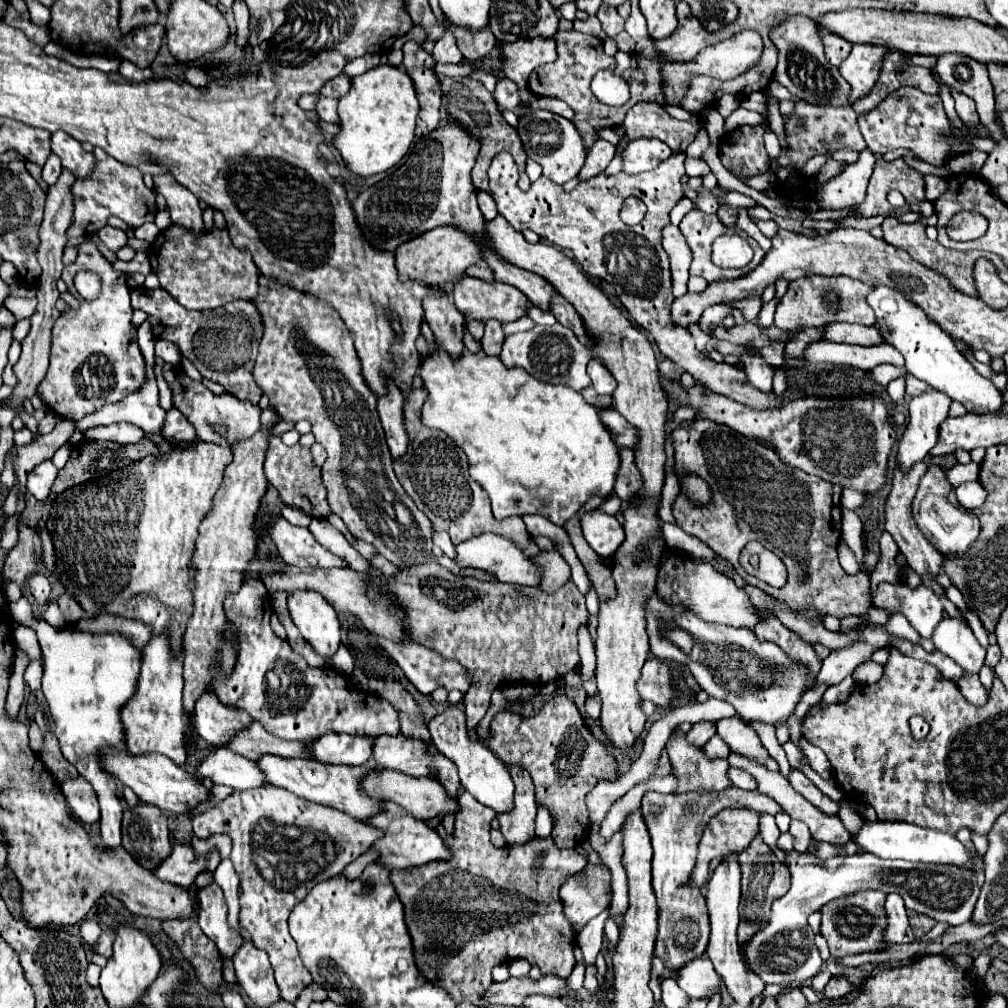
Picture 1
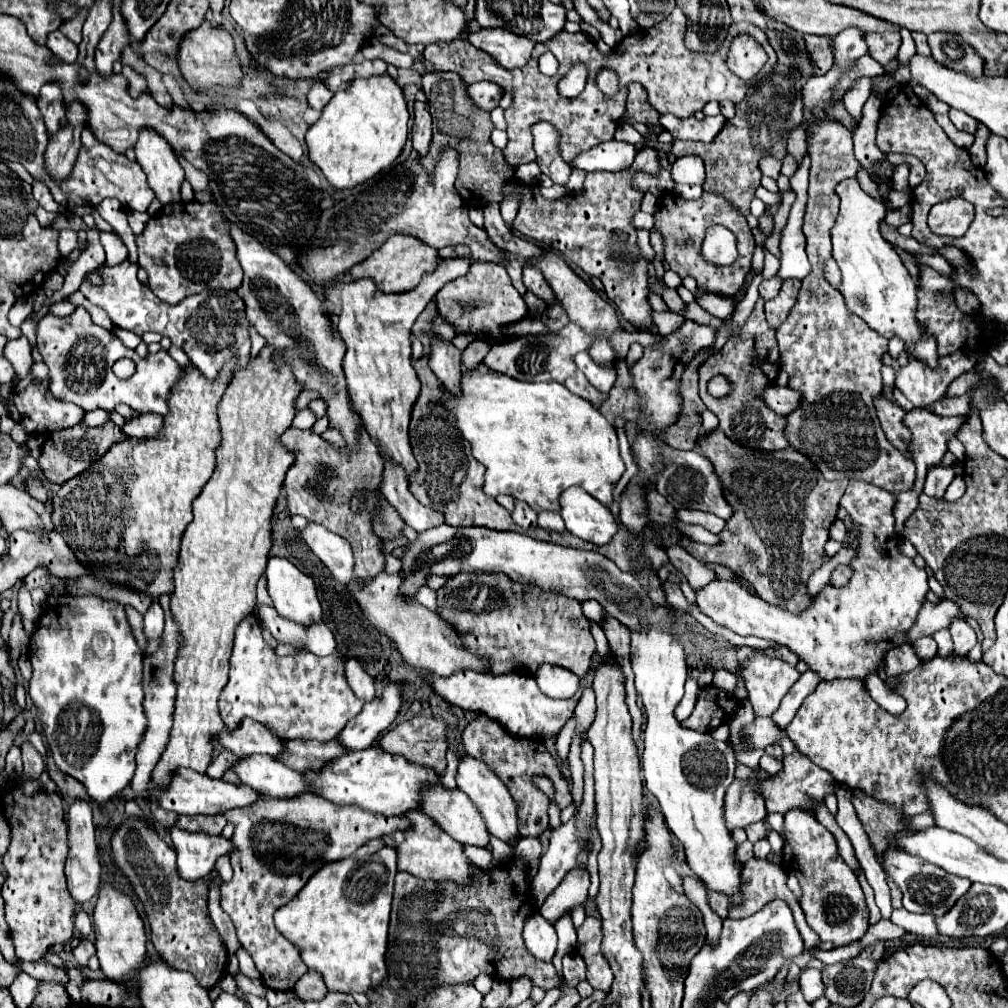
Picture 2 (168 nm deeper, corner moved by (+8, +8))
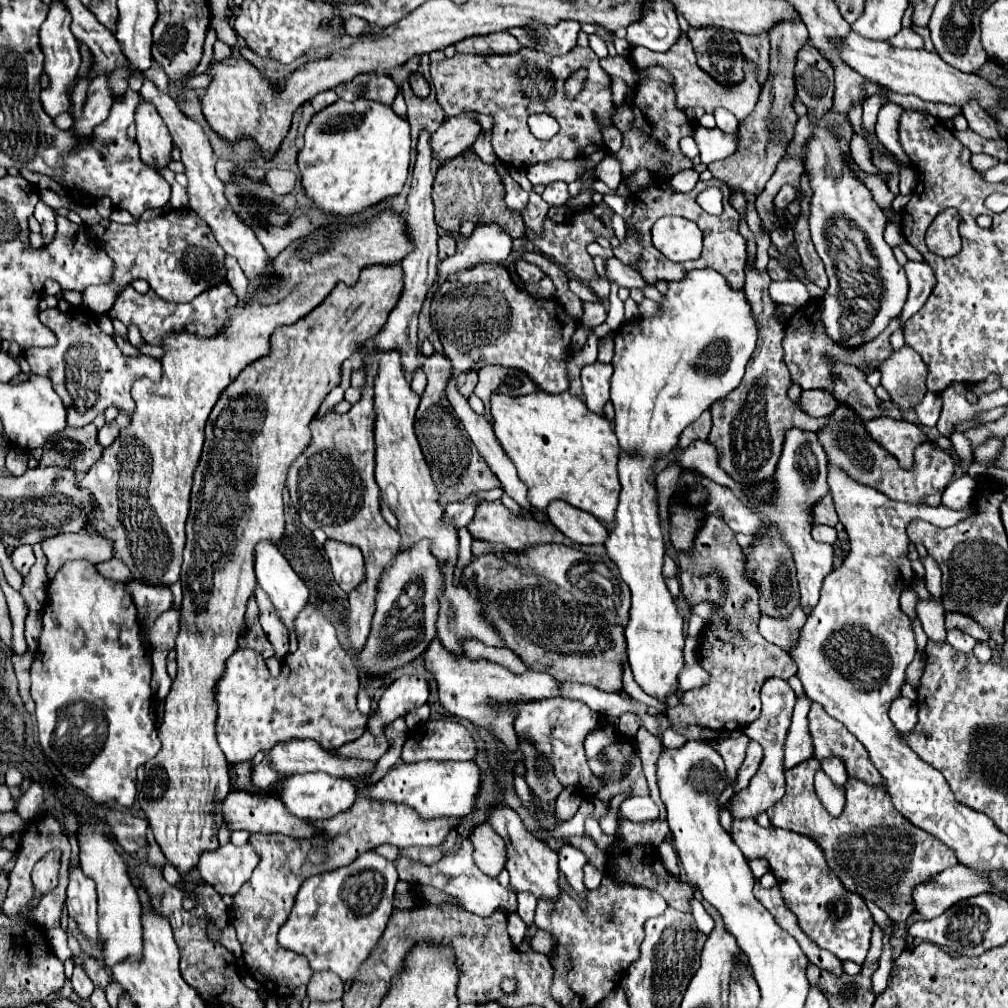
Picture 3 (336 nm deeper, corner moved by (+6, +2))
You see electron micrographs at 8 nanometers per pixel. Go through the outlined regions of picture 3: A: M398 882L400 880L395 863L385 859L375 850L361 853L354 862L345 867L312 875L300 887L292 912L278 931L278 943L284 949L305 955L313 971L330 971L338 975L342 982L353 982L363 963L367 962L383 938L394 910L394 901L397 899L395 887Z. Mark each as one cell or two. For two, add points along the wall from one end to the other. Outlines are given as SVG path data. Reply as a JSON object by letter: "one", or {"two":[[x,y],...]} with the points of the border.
{"A":"one"}

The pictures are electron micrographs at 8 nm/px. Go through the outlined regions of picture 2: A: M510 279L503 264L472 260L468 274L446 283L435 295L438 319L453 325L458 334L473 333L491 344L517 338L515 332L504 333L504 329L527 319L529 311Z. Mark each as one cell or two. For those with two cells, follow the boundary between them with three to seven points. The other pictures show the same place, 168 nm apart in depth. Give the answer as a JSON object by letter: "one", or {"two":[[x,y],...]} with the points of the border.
{"A":"one"}

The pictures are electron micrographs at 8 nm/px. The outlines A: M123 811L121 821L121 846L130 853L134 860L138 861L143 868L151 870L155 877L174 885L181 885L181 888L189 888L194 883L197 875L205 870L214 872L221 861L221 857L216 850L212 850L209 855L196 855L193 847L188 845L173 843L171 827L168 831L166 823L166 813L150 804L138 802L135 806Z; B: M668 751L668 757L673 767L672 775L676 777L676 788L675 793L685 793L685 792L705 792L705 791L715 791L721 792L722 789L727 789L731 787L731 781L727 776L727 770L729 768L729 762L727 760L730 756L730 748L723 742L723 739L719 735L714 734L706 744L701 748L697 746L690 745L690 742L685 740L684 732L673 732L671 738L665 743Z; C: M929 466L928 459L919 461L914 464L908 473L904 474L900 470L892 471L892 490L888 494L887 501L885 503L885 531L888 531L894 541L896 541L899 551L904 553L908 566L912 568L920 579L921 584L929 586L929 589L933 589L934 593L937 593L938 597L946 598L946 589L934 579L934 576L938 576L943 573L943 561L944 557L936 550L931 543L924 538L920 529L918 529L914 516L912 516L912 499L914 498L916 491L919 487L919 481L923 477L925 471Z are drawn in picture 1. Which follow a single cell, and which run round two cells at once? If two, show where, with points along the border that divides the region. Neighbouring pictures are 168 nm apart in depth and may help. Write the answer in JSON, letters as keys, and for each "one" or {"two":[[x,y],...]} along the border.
{"A":{"two":[[172,842],[169,854],[151,870]]},"B":{"two":[[701,748],[702,752],[708,757],[726,758]]},"C":"one"}

